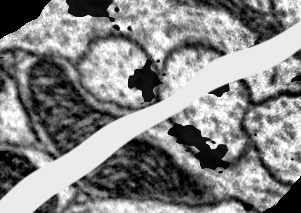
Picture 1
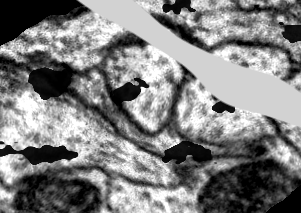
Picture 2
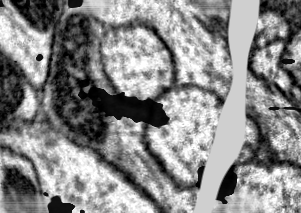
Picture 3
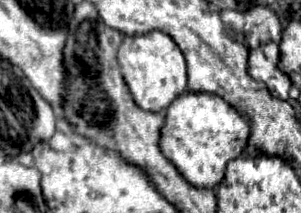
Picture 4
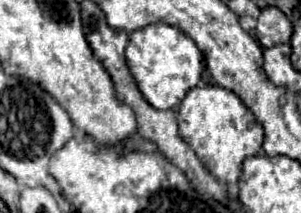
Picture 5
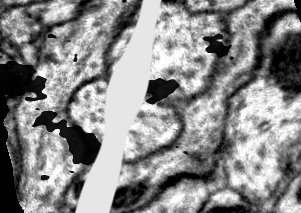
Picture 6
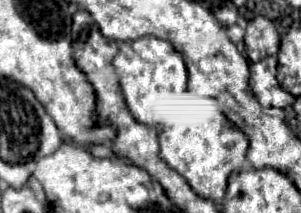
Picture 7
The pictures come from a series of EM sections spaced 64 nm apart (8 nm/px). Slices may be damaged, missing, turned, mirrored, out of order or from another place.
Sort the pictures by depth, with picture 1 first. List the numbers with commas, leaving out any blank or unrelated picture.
1, 3, 4, 6, 7, 5, 2

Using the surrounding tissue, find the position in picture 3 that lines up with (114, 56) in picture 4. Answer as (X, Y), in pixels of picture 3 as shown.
(96, 48)

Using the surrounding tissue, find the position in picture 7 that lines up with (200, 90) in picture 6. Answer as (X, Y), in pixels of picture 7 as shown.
(161, 153)

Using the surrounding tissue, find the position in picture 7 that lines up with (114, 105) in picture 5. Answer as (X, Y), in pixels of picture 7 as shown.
(101, 118)

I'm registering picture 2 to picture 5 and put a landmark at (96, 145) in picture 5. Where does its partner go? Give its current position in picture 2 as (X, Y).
(134, 176)

